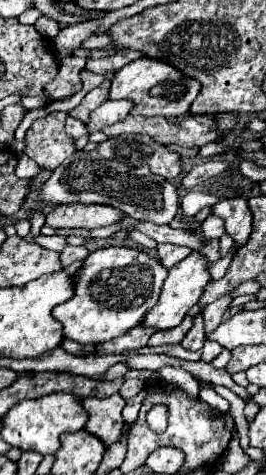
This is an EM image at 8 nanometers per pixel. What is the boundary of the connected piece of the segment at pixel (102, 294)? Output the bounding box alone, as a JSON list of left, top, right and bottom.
[52,245,168,343]

